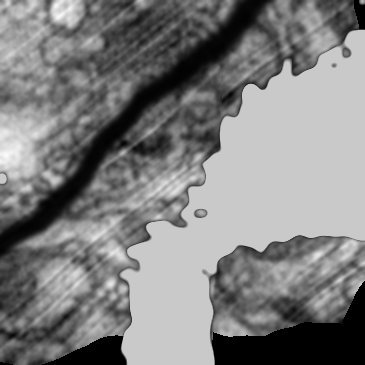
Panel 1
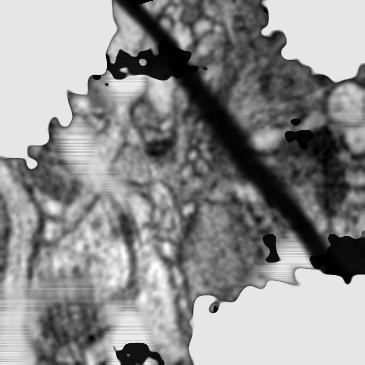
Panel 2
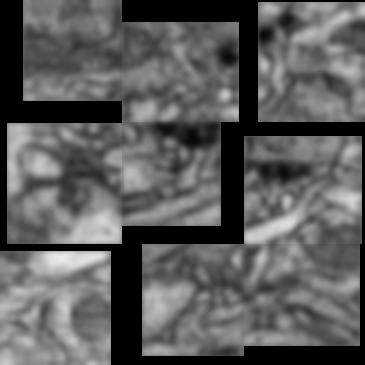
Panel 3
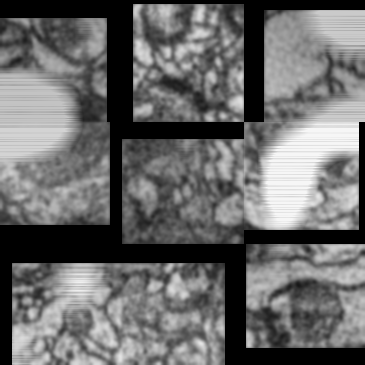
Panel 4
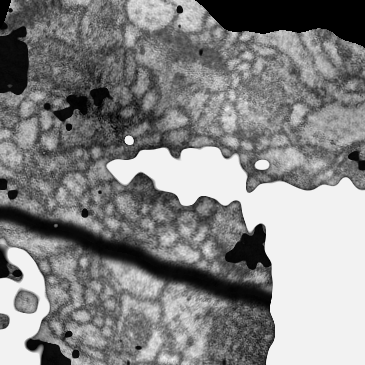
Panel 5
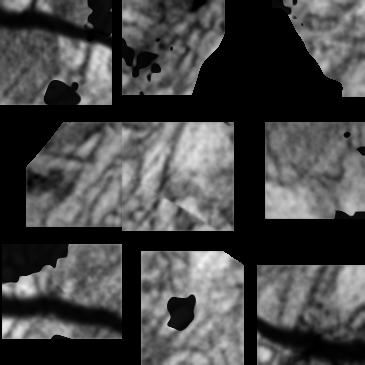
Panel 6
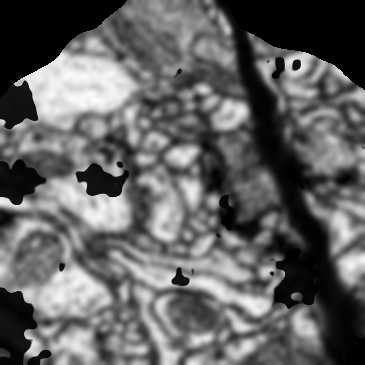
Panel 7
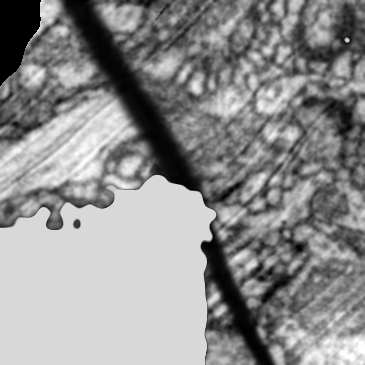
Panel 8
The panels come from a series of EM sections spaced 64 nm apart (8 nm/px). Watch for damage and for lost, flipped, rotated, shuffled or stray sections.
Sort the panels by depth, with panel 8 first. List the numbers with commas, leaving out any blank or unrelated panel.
8, 4, 1, 7, 3, 6, 5, 2

